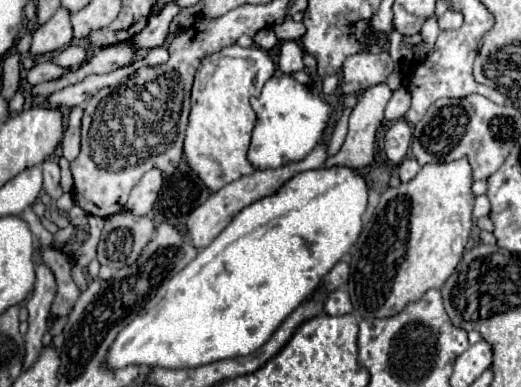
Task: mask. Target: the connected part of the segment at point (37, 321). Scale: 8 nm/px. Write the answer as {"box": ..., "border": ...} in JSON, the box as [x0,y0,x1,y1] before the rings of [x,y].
{"box":[24,264,56,370],"border":[[[38,264],[36,266],[36,284],[34,284],[34,290],[32,290],[32,296],[26,304],[28,312],[30,312],[30,318],[28,318],[28,332],[24,336],[26,340],[26,356],[24,356],[24,370],[32,368],[32,364],[36,362],[36,356],[40,356],[44,344],[42,344],[42,338],[48,330],[48,314],[50,314],[50,304],[54,300],[54,294],[56,294],[56,280],[52,276],[52,272],[44,266],[44,264]]]}

